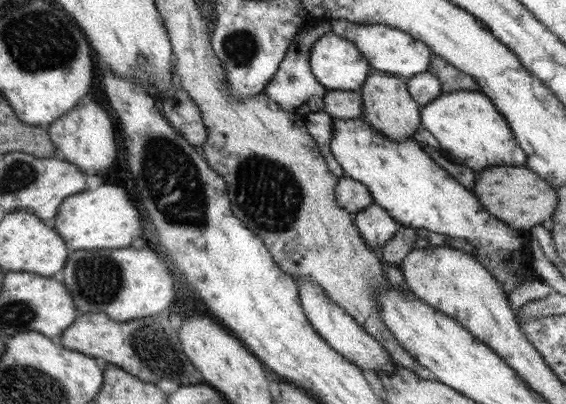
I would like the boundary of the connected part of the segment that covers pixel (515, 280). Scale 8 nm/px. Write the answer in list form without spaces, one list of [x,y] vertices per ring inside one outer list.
[[[335,117],[332,125],[334,134],[330,150],[343,168],[344,175],[363,182],[374,197],[374,204],[386,209],[395,221],[413,229],[443,233],[447,238],[465,239],[469,245],[473,245],[474,256],[501,282],[507,293],[531,280],[527,273],[519,272],[529,263],[519,261],[519,257],[511,257],[527,247],[526,230],[515,229],[493,217],[475,194],[435,163],[413,137],[393,141],[361,117]]]

